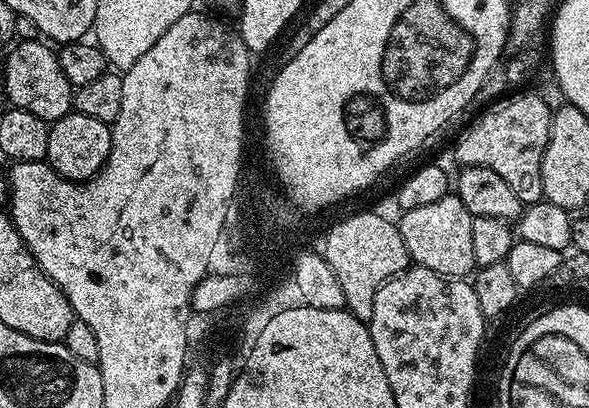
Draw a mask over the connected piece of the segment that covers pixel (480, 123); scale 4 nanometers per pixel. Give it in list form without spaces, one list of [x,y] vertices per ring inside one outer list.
[[[519,92],[504,95],[484,108],[487,110],[460,135],[455,145],[455,157],[460,166],[488,169],[501,175],[501,179],[513,187],[513,195],[528,206],[543,200],[541,159],[549,143],[553,109],[537,94]]]

